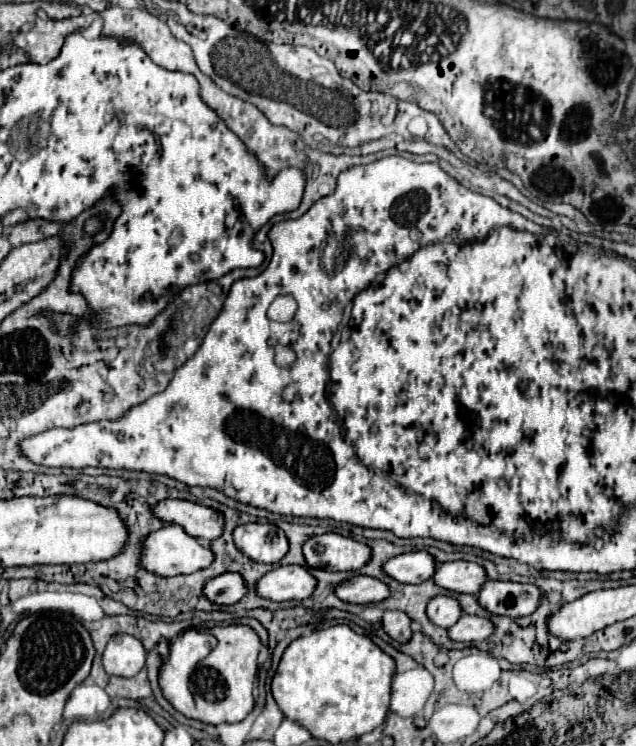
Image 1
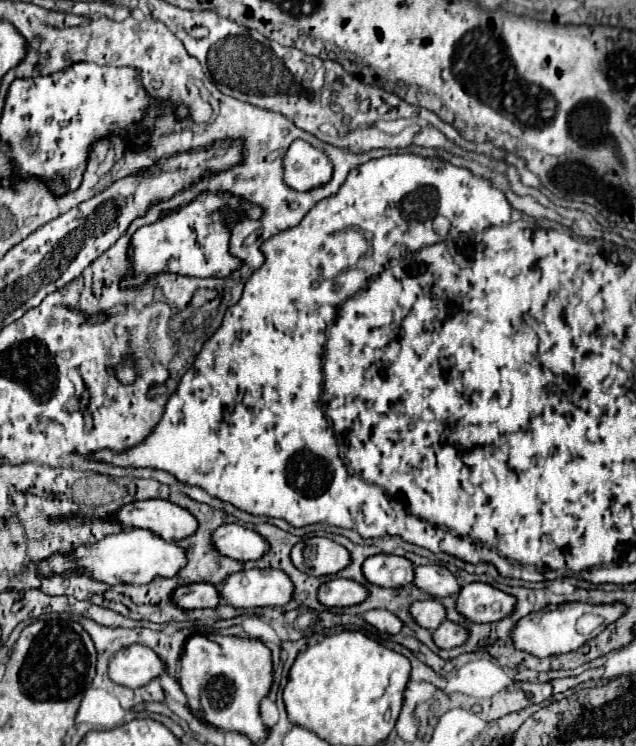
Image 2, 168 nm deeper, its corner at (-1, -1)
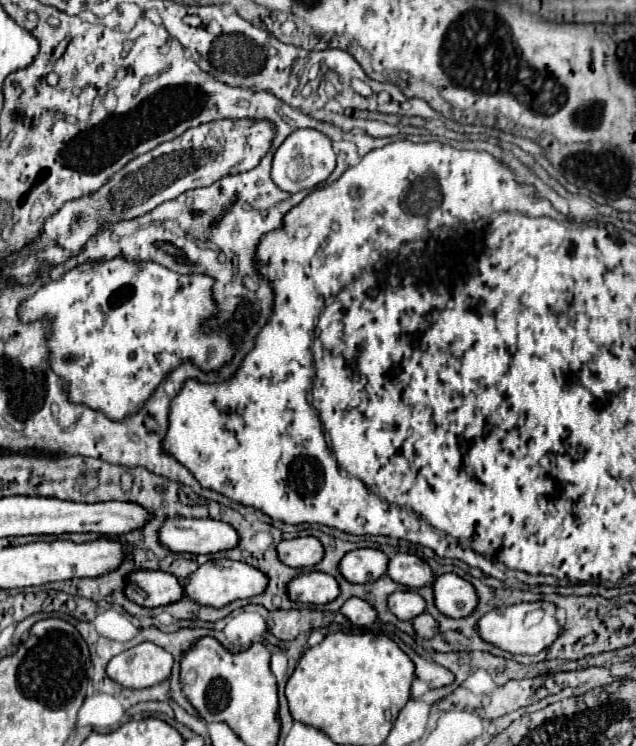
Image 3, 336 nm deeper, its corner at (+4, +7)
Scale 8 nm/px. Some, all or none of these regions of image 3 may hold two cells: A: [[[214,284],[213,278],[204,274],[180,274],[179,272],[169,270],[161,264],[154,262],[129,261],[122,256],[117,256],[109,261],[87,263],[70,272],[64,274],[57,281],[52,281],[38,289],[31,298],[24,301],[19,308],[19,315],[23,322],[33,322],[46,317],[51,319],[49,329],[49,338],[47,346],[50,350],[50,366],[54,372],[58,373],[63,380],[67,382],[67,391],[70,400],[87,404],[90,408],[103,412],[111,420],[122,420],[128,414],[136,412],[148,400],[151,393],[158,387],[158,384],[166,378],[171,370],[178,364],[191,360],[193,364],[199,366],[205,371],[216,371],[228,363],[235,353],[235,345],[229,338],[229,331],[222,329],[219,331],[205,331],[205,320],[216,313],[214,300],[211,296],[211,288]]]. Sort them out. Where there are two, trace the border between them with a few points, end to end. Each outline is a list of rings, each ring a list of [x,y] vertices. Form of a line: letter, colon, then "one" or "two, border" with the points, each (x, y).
A: one

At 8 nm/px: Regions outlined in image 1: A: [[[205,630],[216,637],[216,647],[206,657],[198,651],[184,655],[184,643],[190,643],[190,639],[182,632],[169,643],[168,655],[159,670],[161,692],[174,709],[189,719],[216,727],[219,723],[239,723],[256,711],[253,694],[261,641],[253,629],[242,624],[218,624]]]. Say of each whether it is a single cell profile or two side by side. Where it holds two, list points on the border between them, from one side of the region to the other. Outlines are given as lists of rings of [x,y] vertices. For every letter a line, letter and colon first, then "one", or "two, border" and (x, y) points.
A: one

